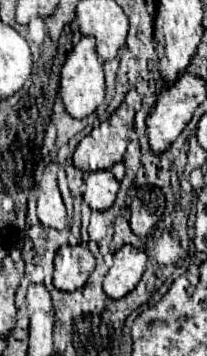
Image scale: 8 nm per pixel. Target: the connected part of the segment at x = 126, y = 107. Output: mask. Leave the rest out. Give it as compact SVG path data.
M132 88L132 90L124 96L124 100L122 100L122 104L118 106L118 110L116 110L108 120L104 120L98 128L94 128L88 136L84 136L84 138L80 140L80 144L78 144L76 150L74 150L74 166L80 168L80 170L90 170L90 172L94 172L94 170L108 170L108 168L112 168L114 164L122 162L122 156L124 156L124 152L126 152L126 146L128 146L128 130L130 130L132 124L134 124L134 114L136 114L136 108L138 108L138 106L142 106L142 98L140 98L140 94Z

